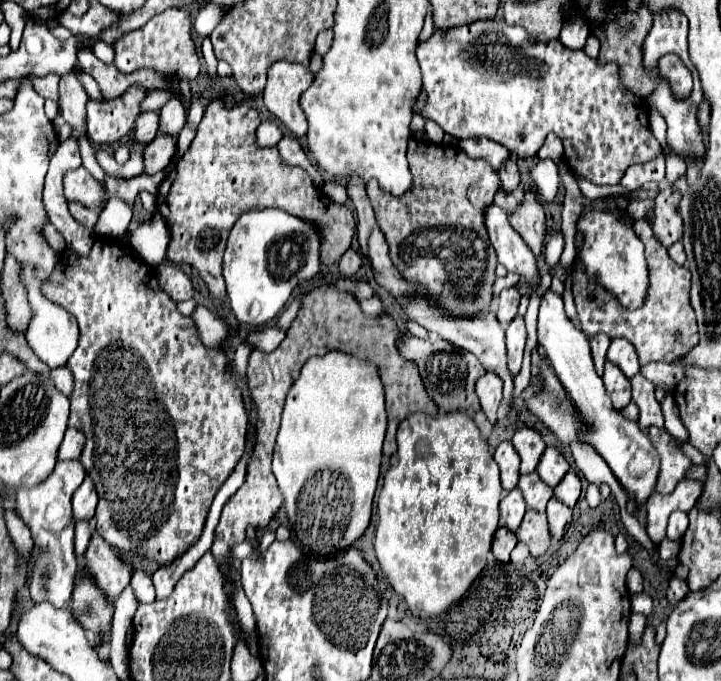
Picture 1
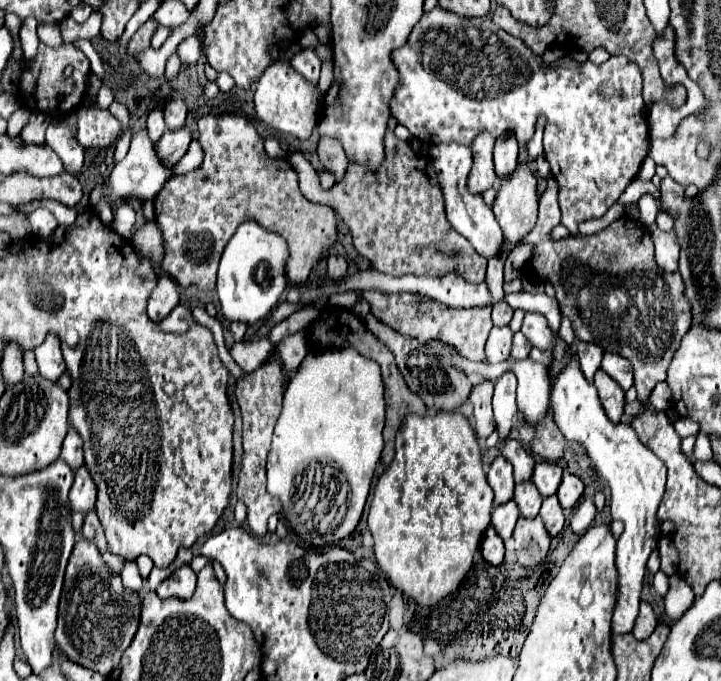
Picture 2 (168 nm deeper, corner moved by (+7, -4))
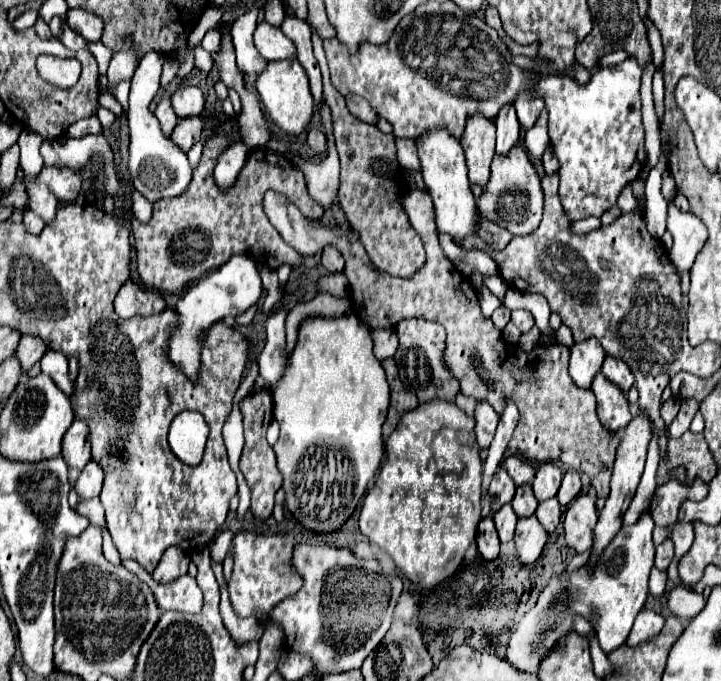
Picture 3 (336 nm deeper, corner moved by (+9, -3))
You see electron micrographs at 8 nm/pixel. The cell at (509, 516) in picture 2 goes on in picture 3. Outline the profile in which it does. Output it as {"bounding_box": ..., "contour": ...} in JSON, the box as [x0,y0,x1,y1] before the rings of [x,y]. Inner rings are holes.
{"bounding_box":[494,504,518,542],"contour":[[[504,504],[494,514],[494,522],[496,522],[496,530],[498,530],[498,536],[500,536],[500,542],[510,542],[514,538],[514,528],[516,528],[516,522],[518,522],[512,506]]]}

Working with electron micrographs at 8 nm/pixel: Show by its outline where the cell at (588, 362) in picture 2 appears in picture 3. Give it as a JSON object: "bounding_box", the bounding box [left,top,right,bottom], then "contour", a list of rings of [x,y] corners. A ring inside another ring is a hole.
{"bounding_box":[570,338,606,389],"contour":[[[592,338],[584,342],[576,342],[570,350],[572,350],[572,356],[570,356],[572,382],[580,388],[589,389],[594,376],[602,368],[606,352],[600,348],[600,342]]]}

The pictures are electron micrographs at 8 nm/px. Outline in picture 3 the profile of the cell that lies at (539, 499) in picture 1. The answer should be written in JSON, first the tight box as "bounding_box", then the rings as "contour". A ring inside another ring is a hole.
{"bounding_box":[512,484,538,518],"contour":[[[522,484],[516,488],[516,496],[512,500],[512,508],[516,512],[518,518],[524,518],[524,516],[532,516],[536,512],[536,506],[538,506],[538,500],[532,492],[532,486],[530,484]]]}

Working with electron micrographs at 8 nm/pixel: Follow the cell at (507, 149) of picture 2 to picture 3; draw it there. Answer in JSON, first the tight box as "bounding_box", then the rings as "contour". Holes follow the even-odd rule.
{"bounding_box":[496,104,518,154],"contour":[[[506,104],[498,116],[496,116],[496,154],[508,154],[508,150],[512,146],[516,146],[518,142],[518,118],[516,118],[516,110],[512,104]]]}

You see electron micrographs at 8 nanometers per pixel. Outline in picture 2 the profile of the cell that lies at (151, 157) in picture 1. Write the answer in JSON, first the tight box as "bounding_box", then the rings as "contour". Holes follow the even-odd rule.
{"bounding_box":[154,127,192,165],"contour":[[[182,127],[176,131],[166,131],[154,143],[154,149],[156,149],[156,153],[164,165],[174,165],[186,153],[190,141],[192,141],[192,133],[186,127]]]}

